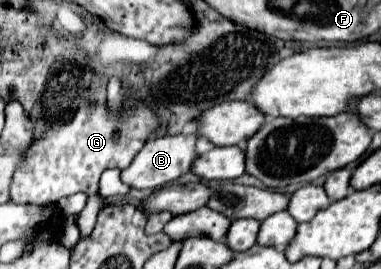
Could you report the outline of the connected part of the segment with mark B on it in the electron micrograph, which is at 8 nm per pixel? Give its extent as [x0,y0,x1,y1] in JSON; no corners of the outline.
[129,134,197,188]

